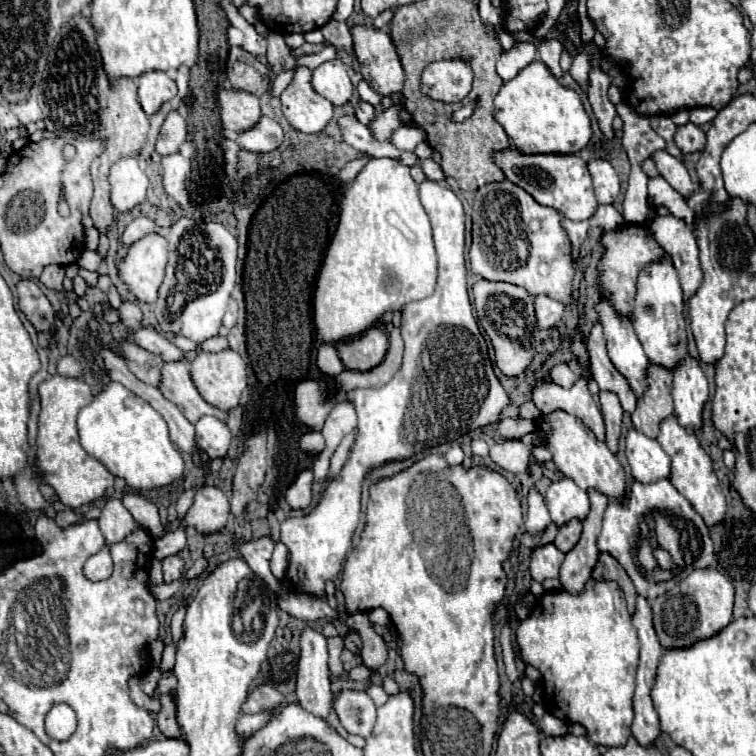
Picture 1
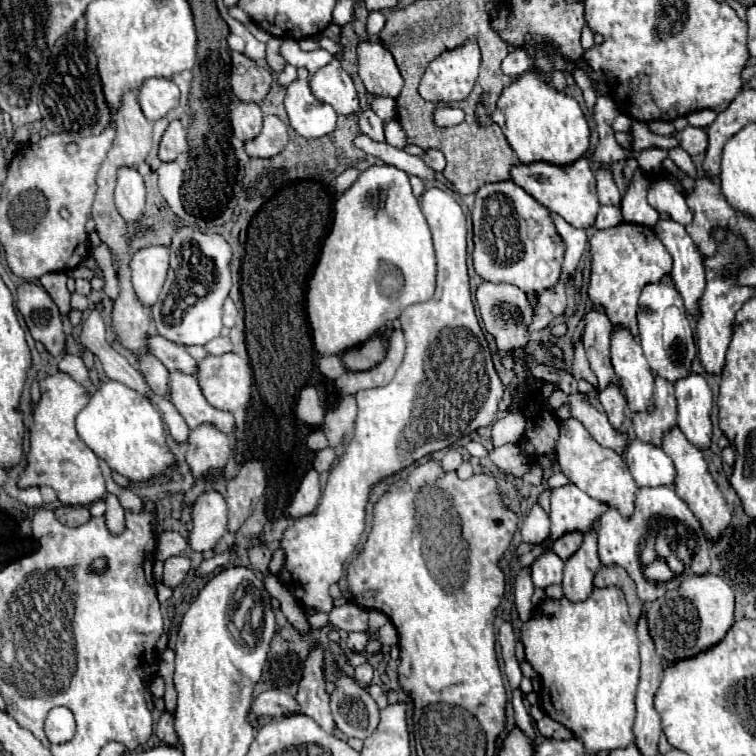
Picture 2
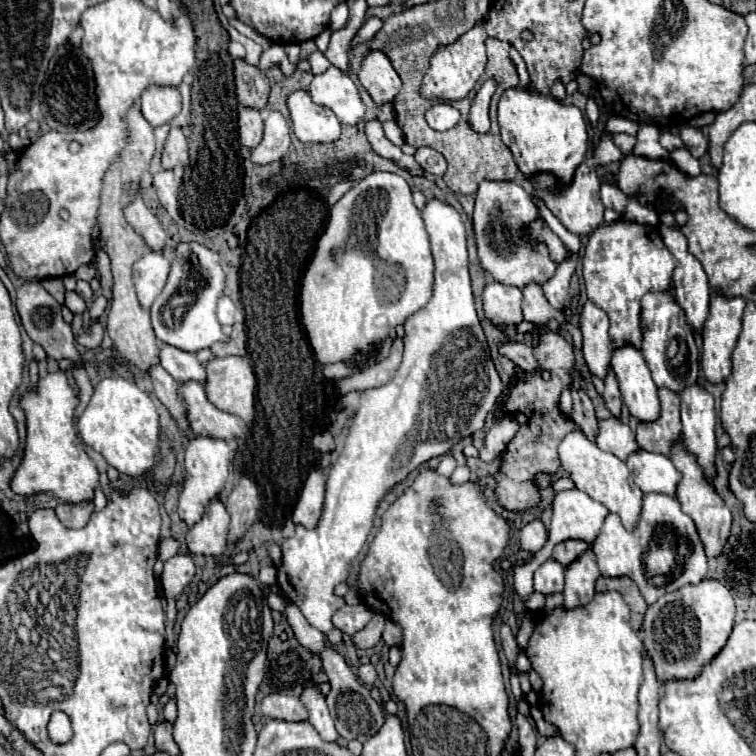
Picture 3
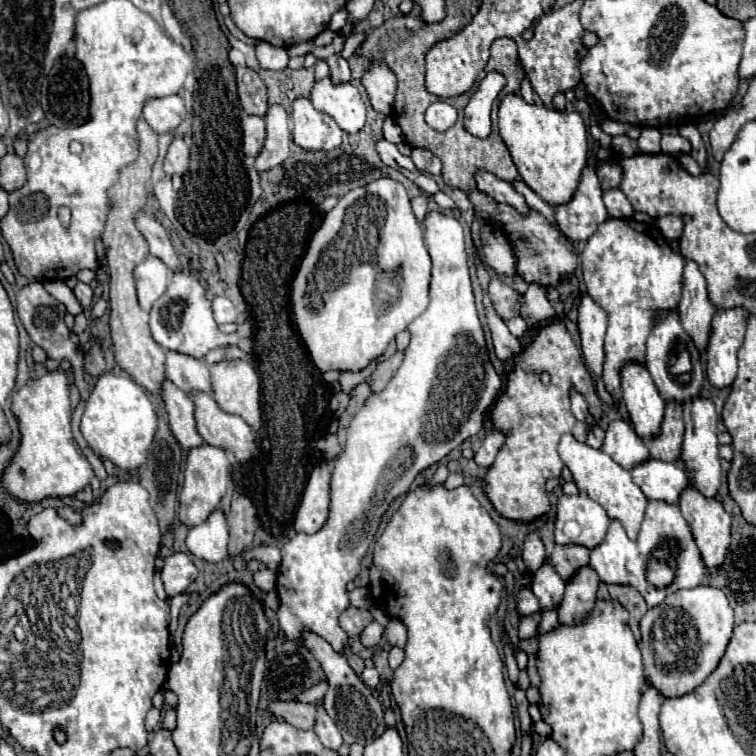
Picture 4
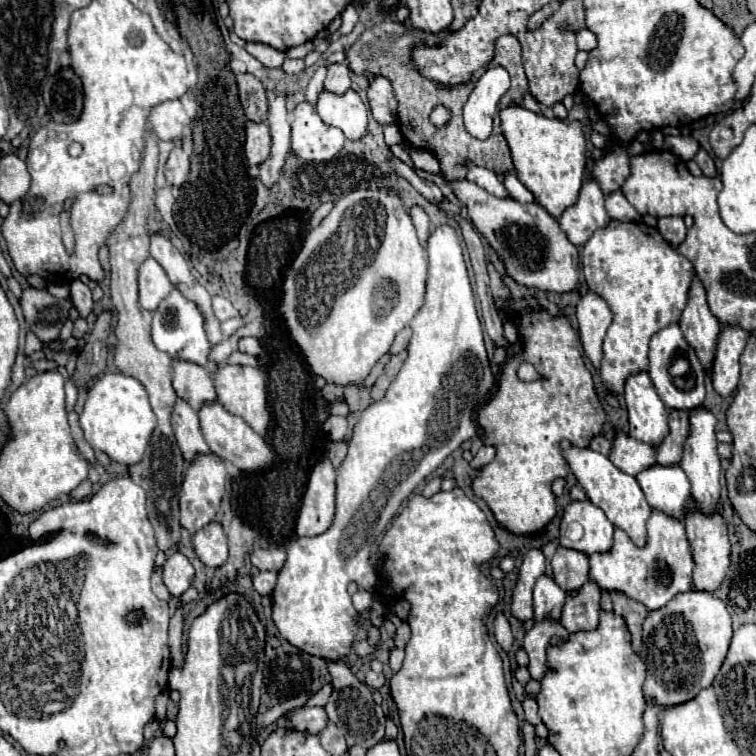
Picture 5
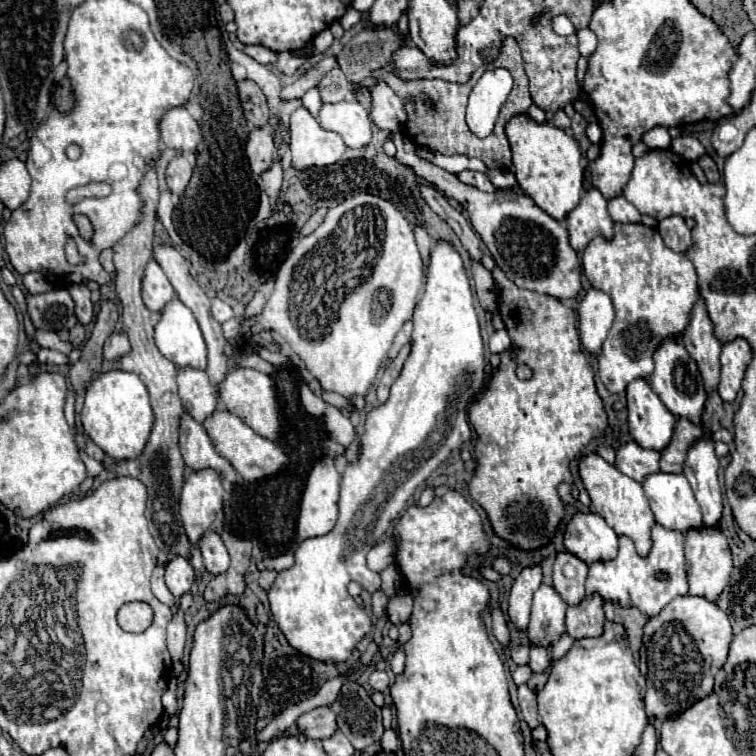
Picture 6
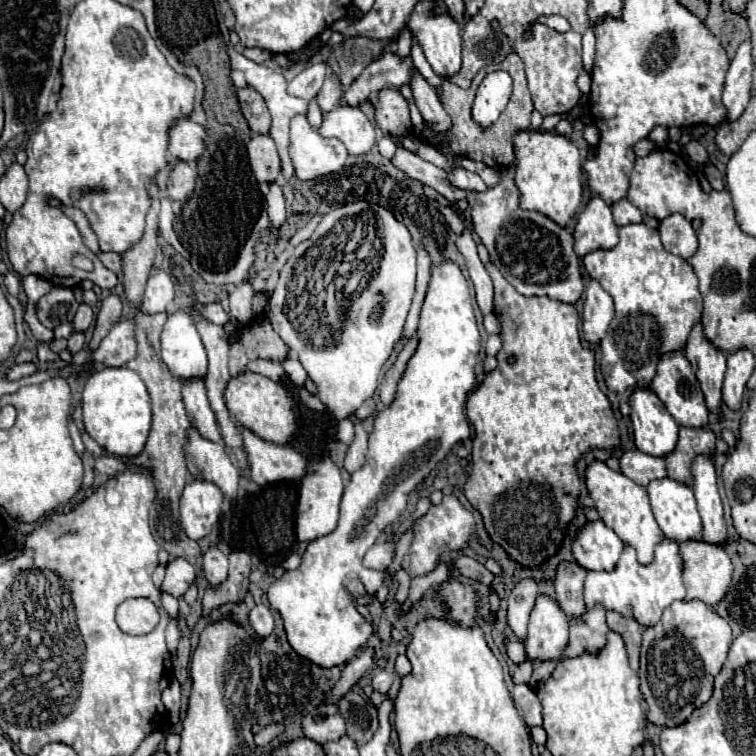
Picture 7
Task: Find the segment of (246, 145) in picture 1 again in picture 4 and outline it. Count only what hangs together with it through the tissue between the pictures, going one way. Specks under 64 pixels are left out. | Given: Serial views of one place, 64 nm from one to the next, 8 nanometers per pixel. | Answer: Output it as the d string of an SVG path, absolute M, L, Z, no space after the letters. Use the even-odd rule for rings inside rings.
M270 104L266 112L266 144L260 156L254 160L256 170L268 172L270 168L280 166L290 154L290 120L286 110L280 104Z

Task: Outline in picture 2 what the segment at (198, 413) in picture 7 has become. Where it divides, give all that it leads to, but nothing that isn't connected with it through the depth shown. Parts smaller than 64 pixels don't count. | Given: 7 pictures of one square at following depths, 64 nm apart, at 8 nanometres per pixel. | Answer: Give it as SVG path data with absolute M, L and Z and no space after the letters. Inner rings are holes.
M158 334L148 338L150 352L170 370L170 372L186 372L190 376L198 376L198 362L186 352L184 346L174 344Z

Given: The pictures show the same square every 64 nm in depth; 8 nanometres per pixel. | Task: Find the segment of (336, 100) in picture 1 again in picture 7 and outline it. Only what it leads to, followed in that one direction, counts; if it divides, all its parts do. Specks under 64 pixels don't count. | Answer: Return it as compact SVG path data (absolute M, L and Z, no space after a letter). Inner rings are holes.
M338 106L324 114L320 134L326 138L338 138L346 146L350 156L362 156L376 144L374 126L360 108Z

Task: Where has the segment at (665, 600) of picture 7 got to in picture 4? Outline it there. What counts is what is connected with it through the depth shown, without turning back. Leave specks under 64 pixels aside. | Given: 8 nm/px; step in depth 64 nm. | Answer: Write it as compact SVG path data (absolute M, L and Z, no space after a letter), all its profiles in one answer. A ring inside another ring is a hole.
M654 500L648 502L642 530L636 540L630 540L626 536L626 532L618 520L610 522L610 530L606 534L606 540L600 546L596 546L590 554L590 568L594 568L598 572L598 578L604 584L620 584L620 586L636 588L650 608L662 604L662 600L668 594L674 594L676 590L696 588L704 578L704 564L700 560L700 552L694 544L694 538L690 534L690 528L688 528L684 516L680 514L680 508L670 506L666 502L654 502ZM658 546L672 548L672 552L674 552L672 554L672 568L674 568L676 576L674 576L674 582L666 588L656 588L646 580L646 564Z

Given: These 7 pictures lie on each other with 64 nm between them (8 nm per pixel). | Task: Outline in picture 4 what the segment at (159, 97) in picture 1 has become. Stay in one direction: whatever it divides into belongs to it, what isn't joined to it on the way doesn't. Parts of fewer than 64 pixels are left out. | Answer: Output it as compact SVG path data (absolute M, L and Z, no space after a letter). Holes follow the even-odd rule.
M166 96L148 100L144 106L144 120L156 134L174 132L186 116L186 108L180 96Z

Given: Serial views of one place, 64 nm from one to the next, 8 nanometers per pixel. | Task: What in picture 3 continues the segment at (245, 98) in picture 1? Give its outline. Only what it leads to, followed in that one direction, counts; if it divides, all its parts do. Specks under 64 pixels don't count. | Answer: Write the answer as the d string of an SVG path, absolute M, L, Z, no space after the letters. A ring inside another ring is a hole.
M240 108L238 112L238 132L240 132L240 144L248 150L256 148L264 134L264 120L262 114L254 108Z

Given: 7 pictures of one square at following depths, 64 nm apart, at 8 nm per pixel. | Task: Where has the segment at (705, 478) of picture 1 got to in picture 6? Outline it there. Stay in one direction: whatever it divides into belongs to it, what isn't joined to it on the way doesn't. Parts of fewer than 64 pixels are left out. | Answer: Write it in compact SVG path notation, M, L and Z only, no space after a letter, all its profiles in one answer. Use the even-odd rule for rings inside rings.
M720 528L690 530L684 536L684 552L686 552L686 564L688 564L688 586L690 586L688 594L702 596L706 600L716 602L720 592L730 582L730 572L732 572L732 558L730 558L726 536L720 532Z

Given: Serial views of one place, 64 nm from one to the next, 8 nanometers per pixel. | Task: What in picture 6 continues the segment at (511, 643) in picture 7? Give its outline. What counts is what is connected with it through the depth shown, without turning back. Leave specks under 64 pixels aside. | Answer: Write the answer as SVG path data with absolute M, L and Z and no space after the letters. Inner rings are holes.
M510 646L510 656L516 664L528 664L528 654L530 654L528 646Z

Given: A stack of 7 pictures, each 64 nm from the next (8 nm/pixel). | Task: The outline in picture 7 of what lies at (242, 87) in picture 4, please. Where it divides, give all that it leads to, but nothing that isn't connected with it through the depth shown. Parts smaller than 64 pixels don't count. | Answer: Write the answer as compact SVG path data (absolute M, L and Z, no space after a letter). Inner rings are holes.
M242 88L238 90L238 100L240 100L240 108L242 108L242 114L244 118L248 120L248 126L252 130L252 134L268 134L270 132L270 112L266 108L266 102L264 98L254 92L252 88Z

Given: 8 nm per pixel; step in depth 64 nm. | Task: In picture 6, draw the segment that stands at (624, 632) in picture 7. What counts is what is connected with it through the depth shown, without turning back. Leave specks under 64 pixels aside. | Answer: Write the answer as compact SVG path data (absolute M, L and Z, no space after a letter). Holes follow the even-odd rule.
M604 602L604 610L606 610L606 620L622 624L626 628L630 650L632 650L634 658L638 660L638 648L642 644L642 628L648 622L646 616L640 614L636 608L620 608L612 602Z

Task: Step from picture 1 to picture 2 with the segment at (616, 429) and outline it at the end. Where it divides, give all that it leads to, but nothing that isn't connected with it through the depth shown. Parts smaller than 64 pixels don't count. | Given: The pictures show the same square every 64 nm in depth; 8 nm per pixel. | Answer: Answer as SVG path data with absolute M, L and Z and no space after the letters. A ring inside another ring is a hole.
M616 384L606 386L606 390L600 390L600 402L604 406L604 412L608 414L610 422L614 428L622 428L622 420L624 420L624 396L620 392L620 388Z

